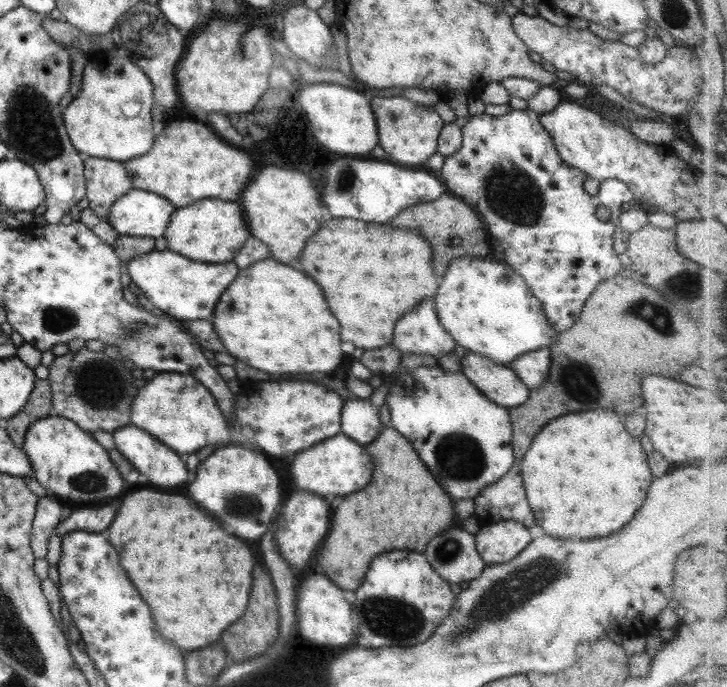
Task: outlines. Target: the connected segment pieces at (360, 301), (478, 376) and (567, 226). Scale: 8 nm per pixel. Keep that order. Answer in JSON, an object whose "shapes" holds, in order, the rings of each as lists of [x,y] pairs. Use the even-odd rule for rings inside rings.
{"shapes":[[[[331,218],[327,220],[315,236],[305,244],[305,250],[298,256],[303,272],[319,288],[327,300],[327,306],[335,320],[339,322],[341,342],[351,342],[357,348],[371,350],[392,342],[391,332],[395,320],[403,316],[409,308],[419,304],[419,300],[433,296],[437,290],[437,278],[431,270],[431,248],[429,244],[411,230],[399,230],[389,224],[371,224],[349,218]]],[[[467,352],[459,371],[483,396],[505,409],[517,409],[529,398],[530,391],[507,365]]],[[[509,109],[505,114],[501,116],[489,116],[484,112],[478,115],[474,115],[468,125],[461,127],[462,143],[457,152],[447,155],[443,159],[441,172],[438,177],[444,184],[446,193],[461,199],[465,204],[468,204],[471,208],[477,210],[477,214],[480,216],[486,232],[491,240],[497,240],[499,246],[503,246],[503,256],[507,266],[511,267],[521,279],[525,281],[525,285],[532,296],[537,298],[539,304],[549,323],[549,326],[556,332],[561,333],[567,330],[571,324],[578,320],[580,313],[582,312],[584,303],[587,298],[593,293],[595,286],[601,281],[605,281],[613,276],[617,275],[618,271],[623,268],[623,265],[619,263],[617,253],[613,250],[612,236],[614,230],[619,224],[618,216],[621,214],[619,208],[623,202],[633,202],[634,196],[629,190],[629,187],[620,180],[617,179],[605,179],[600,182],[596,195],[589,195],[583,190],[583,182],[585,182],[585,173],[577,170],[576,168],[567,166],[557,154],[555,150],[551,135],[541,126],[538,121],[538,114],[529,109],[516,110]],[[603,206],[609,210],[609,218],[605,221],[601,221],[595,217],[595,208]]]]}

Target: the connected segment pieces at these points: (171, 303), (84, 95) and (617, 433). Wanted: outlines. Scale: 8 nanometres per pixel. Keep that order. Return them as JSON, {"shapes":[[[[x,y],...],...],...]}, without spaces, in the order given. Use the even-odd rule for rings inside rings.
{"shapes":[[[[152,250],[141,256],[134,256],[126,260],[123,270],[127,271],[131,282],[153,307],[167,316],[183,321],[207,320],[213,314],[213,306],[217,304],[223,288],[227,288],[237,274],[233,262],[201,264],[169,250]]],[[[107,54],[91,56],[84,66],[83,86],[77,98],[62,112],[65,132],[71,146],[82,157],[95,157],[124,163],[147,154],[155,134],[151,130],[151,82],[145,73],[127,58]]],[[[605,408],[567,414],[551,420],[535,438],[519,461],[524,493],[537,526],[556,539],[590,539],[607,536],[628,524],[642,506],[652,481],[639,438],[625,432],[623,422]]]]}

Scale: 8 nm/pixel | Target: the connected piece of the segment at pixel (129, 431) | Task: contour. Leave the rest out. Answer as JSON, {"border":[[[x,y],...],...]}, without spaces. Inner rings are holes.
{"border":[[[127,424],[111,433],[114,448],[131,463],[131,466],[135,468],[140,475],[143,474],[143,476],[149,480],[149,484],[153,484],[153,486],[157,486],[157,488],[169,490],[169,488],[177,488],[179,484],[185,482],[187,470],[185,470],[183,460],[177,456],[175,451],[167,448],[167,446],[159,442],[154,436],[149,435],[148,432],[134,427],[131,424]]]}

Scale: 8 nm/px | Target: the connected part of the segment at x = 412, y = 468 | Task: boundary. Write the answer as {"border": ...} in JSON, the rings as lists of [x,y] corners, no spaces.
{"border":[[[385,426],[364,449],[375,466],[371,482],[363,490],[347,494],[335,508],[326,534],[329,544],[322,542],[327,552],[321,550],[317,556],[325,576],[342,591],[359,588],[371,558],[389,552],[389,544],[393,550],[423,552],[431,536],[453,525],[454,500],[435,484],[406,438]]]}

